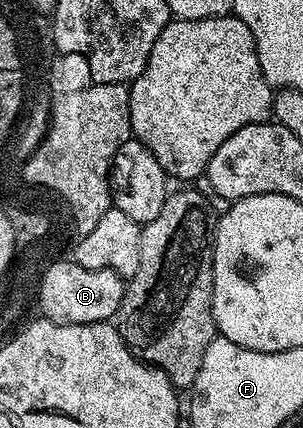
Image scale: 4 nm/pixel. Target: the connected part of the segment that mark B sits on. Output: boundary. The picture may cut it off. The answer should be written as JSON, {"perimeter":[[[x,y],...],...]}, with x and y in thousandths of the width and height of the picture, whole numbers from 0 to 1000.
{"perimeter":[[[241,605],[165,614],[135,631],[139,650],[125,657],[125,713],[149,748],[201,759],[261,759],[386,743],[389,720],[416,687],[416,657],[403,647],[353,629],[304,633],[264,624]]]}

